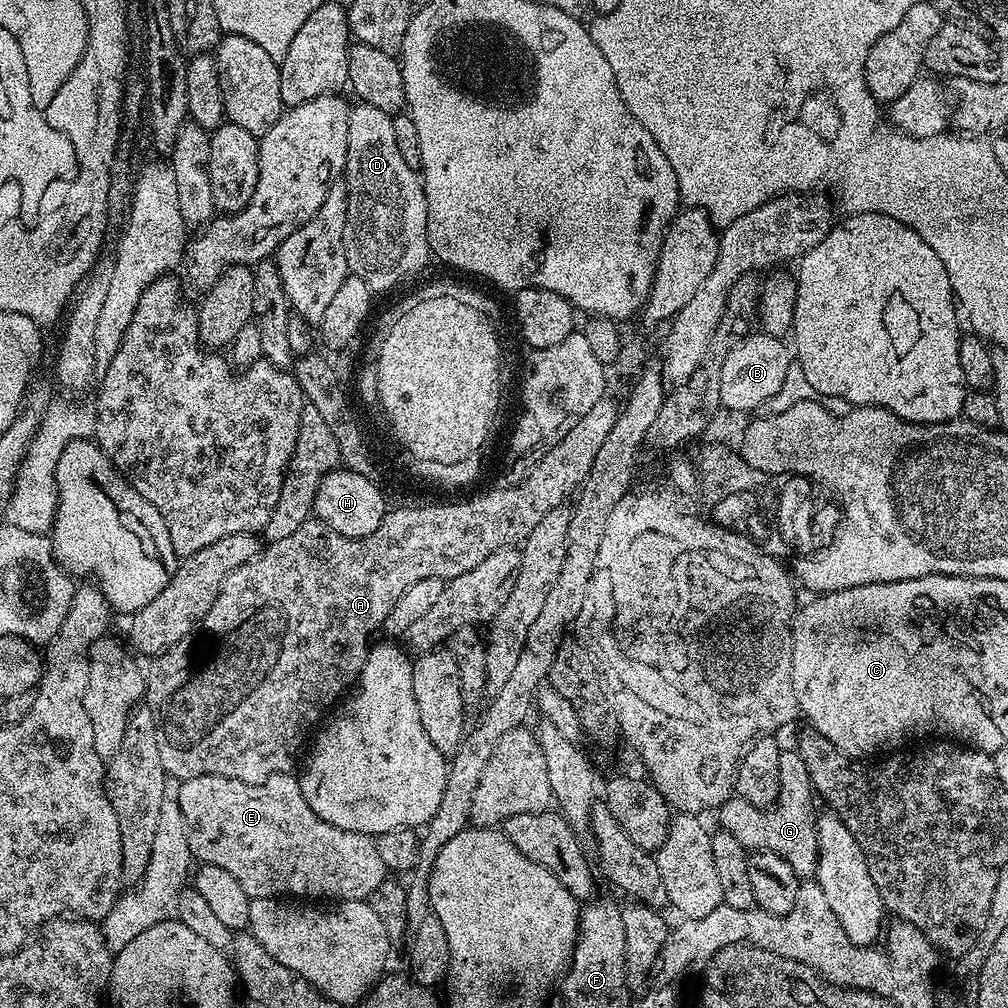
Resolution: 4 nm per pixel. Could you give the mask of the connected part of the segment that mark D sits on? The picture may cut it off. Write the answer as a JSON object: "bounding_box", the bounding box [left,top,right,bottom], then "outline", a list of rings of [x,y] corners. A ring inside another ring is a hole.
{"bounding_box":[342,102,432,294],"outline":[[[360,102],[348,113],[348,145],[342,183],[348,191],[342,243],[349,273],[362,278],[362,282],[370,286],[373,294],[380,294],[390,291],[399,280],[422,271],[432,256],[432,247],[428,245],[428,211],[424,181],[418,175],[417,169],[406,166],[406,158],[402,158],[402,150],[398,150],[398,141],[394,139],[392,116],[378,110],[378,106]]]}

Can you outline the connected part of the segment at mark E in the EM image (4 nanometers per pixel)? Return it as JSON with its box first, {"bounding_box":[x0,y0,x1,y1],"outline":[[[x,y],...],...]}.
{"bounding_box":[178,772,386,902],"outline":[[[279,772],[270,778],[266,778],[261,784],[247,784],[246,782],[238,782],[234,778],[222,778],[221,776],[190,778],[180,784],[178,802],[182,806],[182,818],[186,818],[188,841],[190,842],[190,850],[193,857],[200,864],[222,866],[222,870],[227,870],[233,878],[238,878],[238,886],[242,886],[242,890],[246,890],[246,894],[251,899],[257,900],[267,896],[273,898],[316,898],[312,896],[329,896],[329,901],[332,902],[342,900],[367,901],[368,896],[374,894],[374,890],[378,890],[378,886],[386,878],[386,869],[382,858],[378,858],[378,846],[375,839],[367,836],[365,832],[347,832],[338,826],[330,826],[330,822],[322,822],[322,818],[318,818],[318,814],[314,814],[314,810],[310,810],[310,806],[306,806],[306,798],[302,798],[300,781],[295,775]]]}

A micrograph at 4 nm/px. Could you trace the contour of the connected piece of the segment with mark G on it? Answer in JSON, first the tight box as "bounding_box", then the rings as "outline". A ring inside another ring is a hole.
{"bounding_box":[718,750,820,878],"outline":[[[784,750],[780,753],[780,799],[771,808],[759,808],[739,798],[730,799],[718,809],[719,827],[734,834],[734,838],[738,838],[744,848],[752,852],[778,854],[778,858],[786,858],[786,862],[794,866],[799,876],[812,878],[816,875],[820,861],[816,833],[818,807],[815,803],[817,801],[814,799],[812,779],[806,770],[806,762],[802,762],[796,751]]]}

